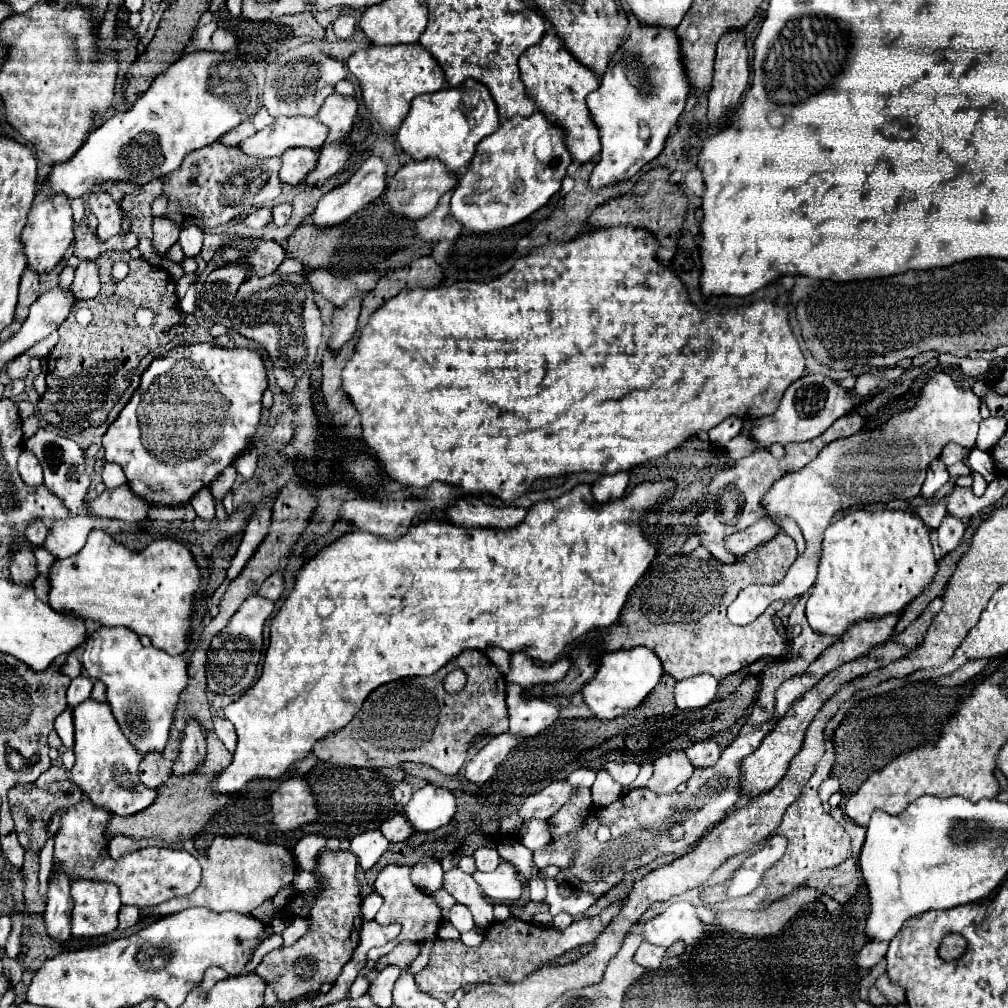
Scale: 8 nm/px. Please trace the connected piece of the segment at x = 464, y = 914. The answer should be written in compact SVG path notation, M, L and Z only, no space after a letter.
M453 904L449 910L447 910L447 918L449 922L459 930L459 932L467 932L471 930L475 924L473 924L473 916L471 916L471 910L465 906L465 904Z

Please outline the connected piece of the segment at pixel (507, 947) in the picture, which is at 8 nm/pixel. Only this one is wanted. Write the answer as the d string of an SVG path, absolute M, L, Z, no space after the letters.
M621 900L609 904L599 916L575 920L569 928L547 928L537 926L531 922L523 922L519 918L507 918L505 922L493 922L485 930L485 938L479 946L465 946L461 940L441 940L435 942L435 952L431 954L429 964L417 974L417 984L423 992L435 996L437 1000L447 1000L453 996L457 988L479 984L479 982L493 982L499 978L507 978L507 982L519 982L535 968L549 964L555 956L561 956L563 952L577 948L581 944L593 942L599 932L619 914Z

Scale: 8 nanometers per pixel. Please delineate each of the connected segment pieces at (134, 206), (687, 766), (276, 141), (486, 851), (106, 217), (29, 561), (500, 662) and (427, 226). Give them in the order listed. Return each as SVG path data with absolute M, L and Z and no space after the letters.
M154 179L122 199L121 208L131 223L131 230L139 239L152 238L151 206L161 194L162 180Z
M671 750L653 762L653 776L649 778L647 788L655 794L671 794L681 782L691 778L693 770L695 766L687 760L683 750Z
M279 116L273 124L241 142L241 152L257 158L281 156L287 148L321 148L327 128L317 118Z
M487 846L477 848L473 856L475 856L475 862L477 862L477 870L483 870L483 872L493 872L501 862L497 850L487 848Z
M95 190L87 196L87 206L91 208L91 212L99 218L99 228L97 228L97 236L99 240L109 240L111 236L119 234L121 230L121 214L119 214L119 206L115 204L115 200L103 192L103 190Z
M21 548L21 550L15 550L15 556L11 560L11 566L9 566L9 572L11 572L11 580L19 586L31 586L33 580L37 578L37 562L35 562L35 556L29 548Z
M489 646L485 654L487 654L487 658L489 658L495 666L499 666L499 670L501 670L503 674L507 674L507 660L509 660L509 654L507 654L505 650L499 650L499 648L495 648L495 646Z
M451 190L441 196L437 208L419 220L415 224L415 236L423 242L451 242L459 236L461 226L455 222L455 218L449 212L449 200L451 200Z

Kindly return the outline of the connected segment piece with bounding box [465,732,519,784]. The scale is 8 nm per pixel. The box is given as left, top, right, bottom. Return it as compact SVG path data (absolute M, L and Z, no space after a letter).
M509 732L493 736L491 742L467 762L465 778L473 784L487 782L493 776L493 772L497 770L499 762L505 760L507 752L517 746L517 742L519 742L519 738L513 738Z

